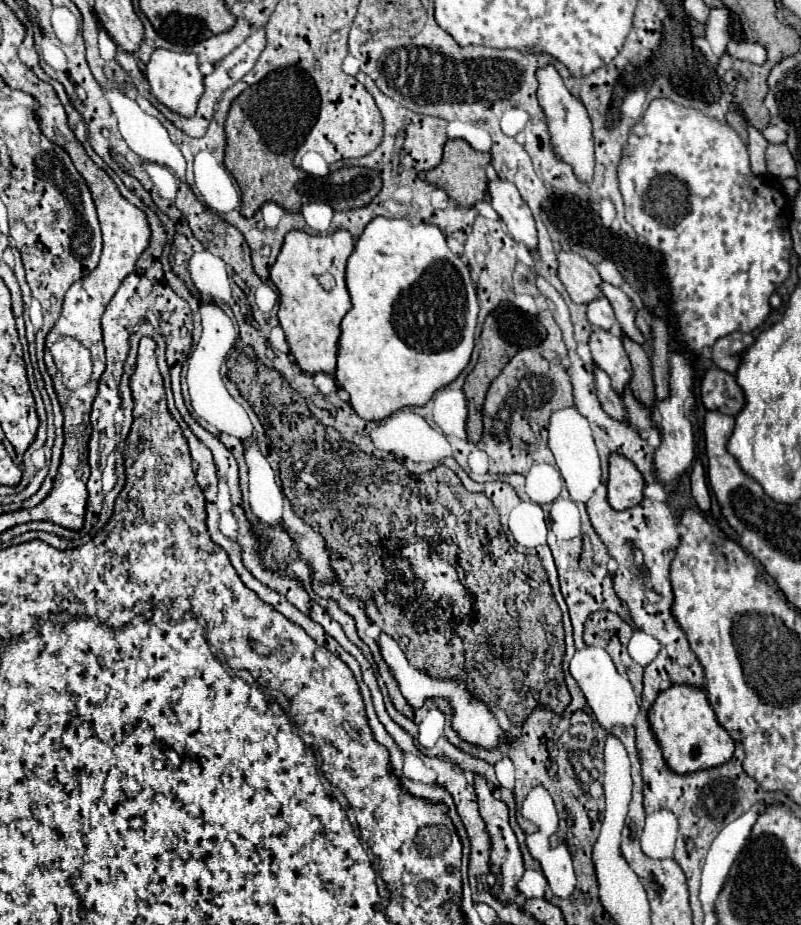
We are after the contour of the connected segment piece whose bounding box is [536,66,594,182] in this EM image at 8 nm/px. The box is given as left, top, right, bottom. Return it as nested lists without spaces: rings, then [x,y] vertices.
[[[554,66],[540,68],[536,72],[536,76],[540,82],[538,100],[548,118],[548,128],[550,128],[552,146],[554,146],[556,154],[574,168],[574,174],[582,182],[590,182],[592,172],[594,172],[594,142],[592,142],[592,124],[590,124],[586,108],[582,106],[580,98],[576,98],[568,92],[568,88],[564,86],[564,82],[562,82],[560,74],[554,70]]]

